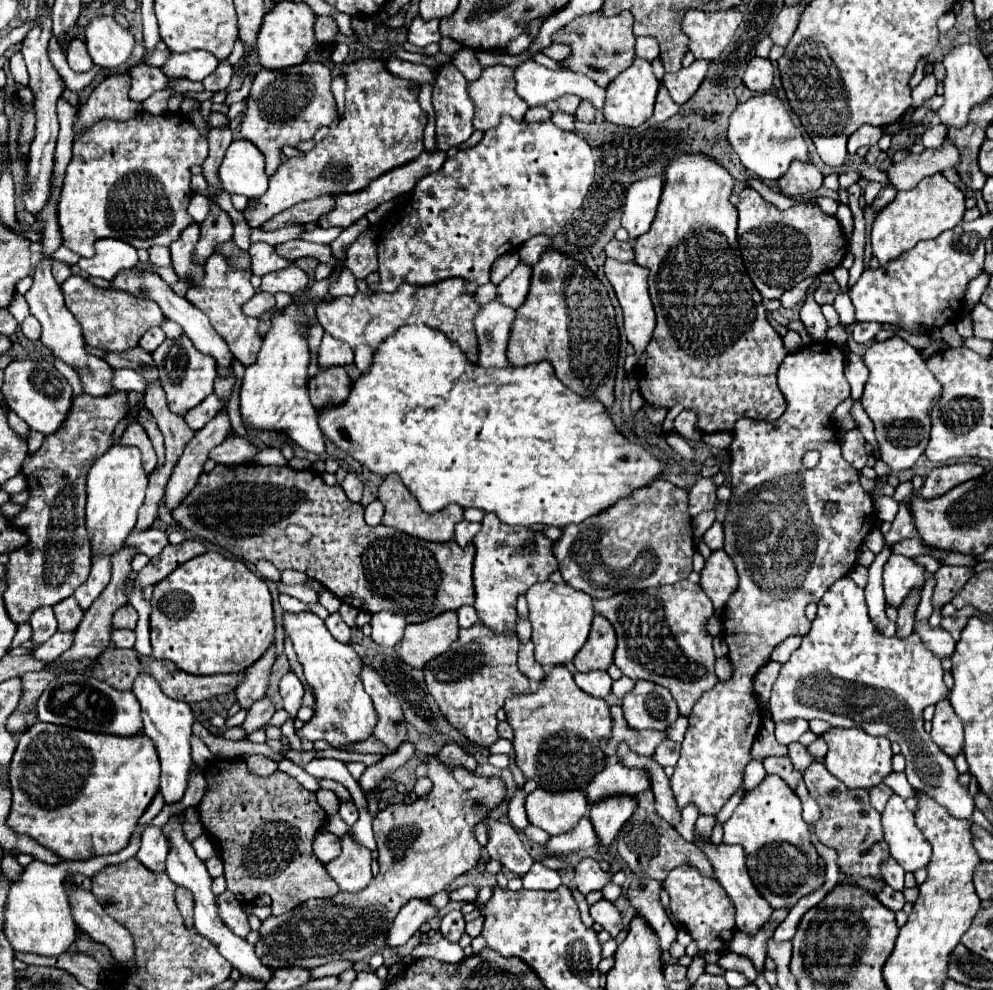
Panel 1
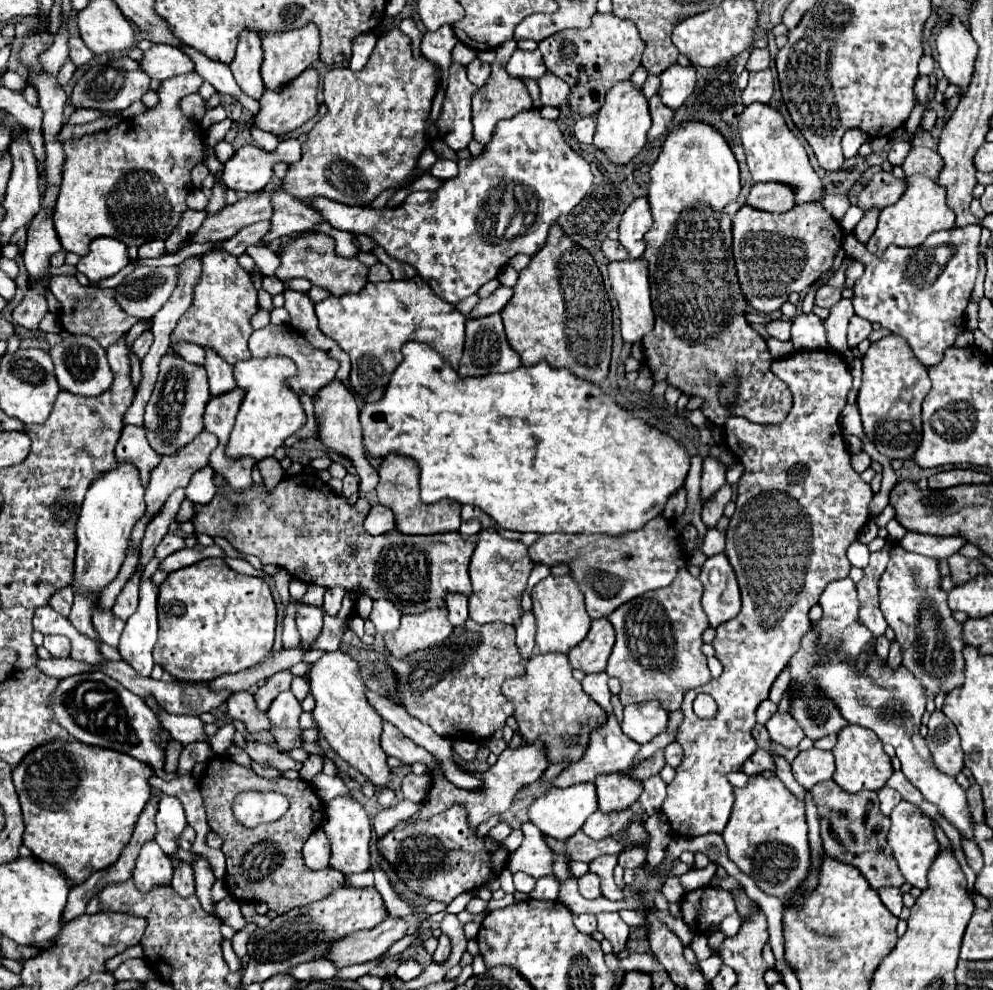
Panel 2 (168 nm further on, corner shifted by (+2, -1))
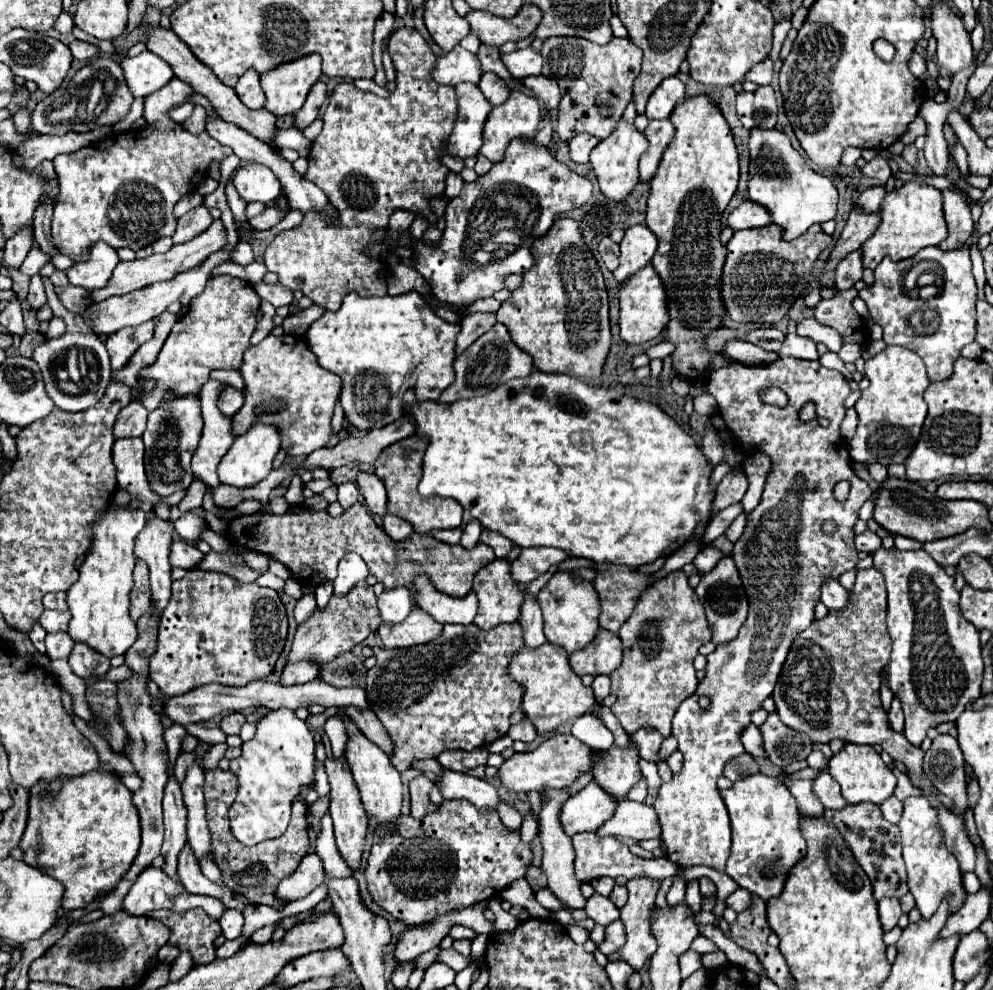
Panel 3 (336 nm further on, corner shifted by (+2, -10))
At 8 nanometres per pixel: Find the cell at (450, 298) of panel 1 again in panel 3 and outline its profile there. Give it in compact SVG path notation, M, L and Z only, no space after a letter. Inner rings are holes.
M417 291L403 295L385 297L359 297L349 293L343 299L339 311L325 311L305 333L309 349L317 355L323 369L337 373L343 379L341 405L349 423L361 431L375 427L385 427L397 421L403 413L403 393L415 389L417 401L439 399L439 395L453 383L453 361L455 361L455 341L461 327L457 323L443 321Z

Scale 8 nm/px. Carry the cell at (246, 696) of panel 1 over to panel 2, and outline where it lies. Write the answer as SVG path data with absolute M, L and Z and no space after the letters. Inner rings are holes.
M237 692L237 694L233 694L227 700L227 706L229 706L229 716L243 720L247 724L249 732L271 729L266 714L257 710L255 698L249 692Z

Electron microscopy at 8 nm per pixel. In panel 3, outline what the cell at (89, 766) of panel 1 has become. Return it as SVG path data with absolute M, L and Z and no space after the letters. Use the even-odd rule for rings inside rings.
M97 769L79 777L61 775L61 779L49 783L41 781L29 789L29 819L19 847L25 855L25 863L37 867L43 873L49 873L63 883L63 909L83 909L101 891L109 893L131 867L139 851L139 843L139 815L137 807L133 807L133 793L121 783L115 771Z

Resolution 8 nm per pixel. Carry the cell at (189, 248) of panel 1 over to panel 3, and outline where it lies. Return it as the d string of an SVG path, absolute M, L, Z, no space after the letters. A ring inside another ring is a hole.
M203 205L195 207L193 211L185 213L179 223L177 223L177 231L173 235L173 243L185 243L193 237L197 237L199 233L203 233L209 225L213 223L213 217L209 215L209 209L205 209Z

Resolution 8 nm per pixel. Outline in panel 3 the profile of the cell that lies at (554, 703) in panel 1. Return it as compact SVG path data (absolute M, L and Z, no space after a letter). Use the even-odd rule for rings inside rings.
M549 643L537 649L521 649L521 653L515 655L509 663L509 677L525 689L521 709L537 729L537 735L553 733L565 721L575 721L577 717L595 709L593 689L585 687L581 679L573 673L573 669L569 667L567 653Z

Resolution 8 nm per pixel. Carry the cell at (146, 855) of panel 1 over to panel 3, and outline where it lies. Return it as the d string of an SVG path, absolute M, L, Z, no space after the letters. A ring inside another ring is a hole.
M147 867L145 871L141 871L141 875L137 877L137 881L131 885L129 893L125 895L125 911L131 915L145 915L147 911L155 911L155 909L171 909L171 911L187 911L193 907L201 907L211 919L219 921L225 913L225 905L217 899L217 897L209 897L209 895L189 895L177 881L173 881L169 875L165 875L163 869L159 867Z

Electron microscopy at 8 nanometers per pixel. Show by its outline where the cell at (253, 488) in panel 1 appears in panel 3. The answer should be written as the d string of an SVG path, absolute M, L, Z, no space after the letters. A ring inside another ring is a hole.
M361 503L349 507L337 519L331 517L325 509L315 511L309 507L289 507L283 515L271 515L265 511L239 515L229 521L227 539L231 545L245 547L281 561L295 575L301 587L319 587L325 581L333 581L337 577L339 559L347 551L355 551L367 563L369 573L375 575L379 583L383 583L385 591L393 587L409 587L415 605L417 589L413 581L419 573L425 573L437 591L451 597L465 597L471 593L475 571L495 559L493 549L483 543L467 551L461 545L447 545L431 535L411 535L405 541L393 541L373 521L371 513Z

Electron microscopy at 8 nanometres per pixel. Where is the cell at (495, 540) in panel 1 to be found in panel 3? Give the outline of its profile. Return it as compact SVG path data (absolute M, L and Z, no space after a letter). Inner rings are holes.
M495 559L483 565L473 579L473 593L479 599L479 611L473 623L483 631L489 631L499 623L517 621L523 589L519 583L513 583L509 567L511 563L507 559Z

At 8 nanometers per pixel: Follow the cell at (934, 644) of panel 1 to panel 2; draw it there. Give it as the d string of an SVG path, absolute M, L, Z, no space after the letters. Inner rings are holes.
M899 544L891 548L885 574L879 580L879 602L885 620L895 630L895 640L903 652L903 666L921 682L927 700L937 694L949 694L965 680L963 624L953 618L947 606L947 592L941 588L939 562L915 552L903 550Z

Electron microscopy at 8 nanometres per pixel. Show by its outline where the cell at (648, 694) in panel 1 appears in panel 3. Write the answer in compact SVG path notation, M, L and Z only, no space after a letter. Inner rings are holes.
M641 727L641 729L637 729L629 737L631 737L633 745L637 747L639 757L641 759L647 759L647 761L653 761L657 757L659 745L663 743L663 735L659 731L653 731L651 727Z

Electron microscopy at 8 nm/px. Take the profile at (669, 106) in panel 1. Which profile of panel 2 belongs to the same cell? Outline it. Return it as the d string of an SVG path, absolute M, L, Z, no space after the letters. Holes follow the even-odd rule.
M657 94L649 100L649 112L651 112L651 118L653 118L653 126L651 126L649 134L647 134L647 142L651 144L651 142L655 142L655 140L671 126L675 112L669 110L669 108L661 102L661 98L659 98Z

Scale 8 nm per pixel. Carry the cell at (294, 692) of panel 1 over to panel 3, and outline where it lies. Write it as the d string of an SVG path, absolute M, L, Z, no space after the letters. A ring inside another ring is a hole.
M273 709L257 725L251 741L243 743L243 755L231 759L231 771L239 779L239 793L229 809L231 831L243 845L257 845L285 833L291 815L291 801L303 785L311 785L315 765L315 741L305 721L295 711Z

